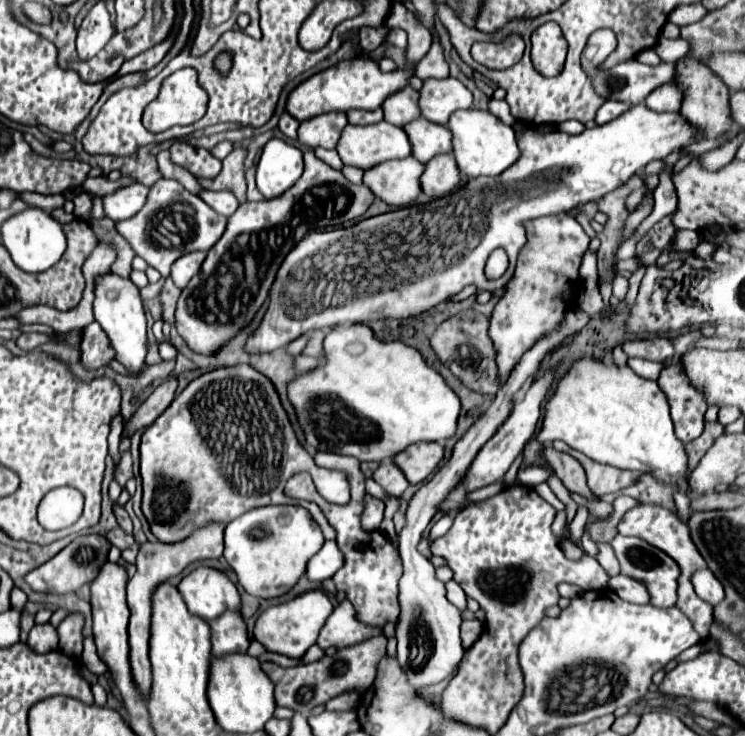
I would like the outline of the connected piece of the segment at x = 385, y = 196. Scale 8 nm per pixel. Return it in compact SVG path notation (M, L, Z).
M406 157L378 163L378 167L366 169L362 179L378 199L390 203L392 207L406 207L420 195L418 179L422 171L422 163L418 163L414 157Z

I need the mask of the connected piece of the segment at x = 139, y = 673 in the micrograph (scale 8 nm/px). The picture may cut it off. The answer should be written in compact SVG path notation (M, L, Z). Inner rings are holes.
M206 523L206 527L200 527L194 531L194 535L178 541L178 543L142 543L136 555L136 575L128 581L126 587L126 601L130 609L130 625L128 625L128 639L130 639L130 667L136 681L138 691L144 691L144 699L148 699L150 691L150 659L148 659L148 639L150 639L150 615L152 615L152 593L154 587L158 587L162 581L182 573L186 565L198 559L218 559L224 551L224 523Z

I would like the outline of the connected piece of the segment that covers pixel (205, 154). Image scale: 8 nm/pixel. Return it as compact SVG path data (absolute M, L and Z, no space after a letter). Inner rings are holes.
M182 141L172 143L170 159L174 165L188 169L198 179L212 179L222 169L222 161L214 159L210 155L210 151L200 149L200 147L192 147L192 145L182 143Z

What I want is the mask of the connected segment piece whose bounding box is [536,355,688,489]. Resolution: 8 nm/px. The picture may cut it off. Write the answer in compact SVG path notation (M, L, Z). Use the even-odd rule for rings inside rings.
M592 355L574 361L560 377L556 391L544 405L544 421L536 439L540 443L560 439L598 463L654 473L656 479L674 483L678 489L686 479L688 455L684 443L674 435L670 405L658 383L636 375L628 365L606 365Z

